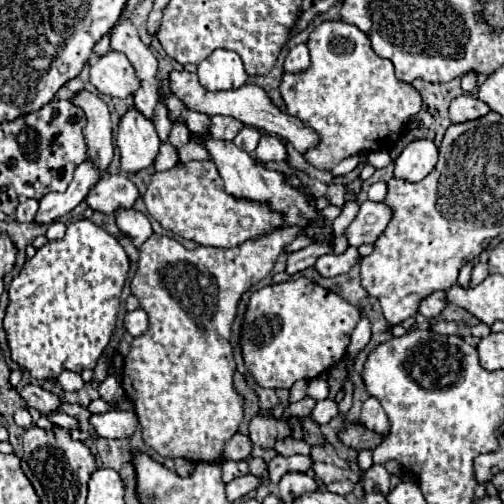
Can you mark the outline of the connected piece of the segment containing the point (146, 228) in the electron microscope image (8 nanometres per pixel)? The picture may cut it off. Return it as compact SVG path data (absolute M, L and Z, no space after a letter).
M119 210L115 212L115 218L117 218L117 226L119 230L123 232L123 236L127 236L135 248L139 248L151 234L153 234L153 228L151 228L151 222L137 210Z

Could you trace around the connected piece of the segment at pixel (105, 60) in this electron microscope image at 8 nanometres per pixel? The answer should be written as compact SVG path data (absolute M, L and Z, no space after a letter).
M107 52L105 56L95 56L91 60L91 84L101 92L115 98L127 98L139 88L133 66L121 52Z

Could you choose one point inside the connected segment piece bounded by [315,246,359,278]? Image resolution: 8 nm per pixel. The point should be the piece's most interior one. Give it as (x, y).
(329, 265)

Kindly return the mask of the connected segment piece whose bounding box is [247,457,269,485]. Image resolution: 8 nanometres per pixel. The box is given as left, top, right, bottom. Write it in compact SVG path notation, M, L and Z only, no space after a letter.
M249 457L247 459L247 463L249 466L249 472L255 474L256 476L261 476L263 478L263 484L269 484L268 470L267 464L263 459L258 457Z

